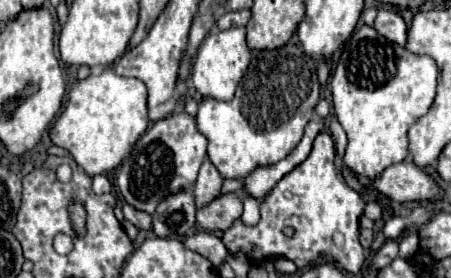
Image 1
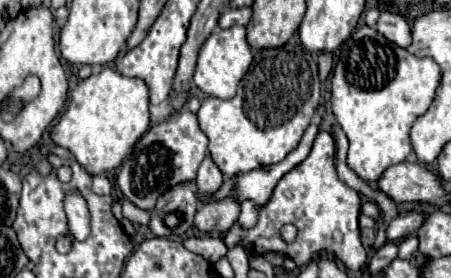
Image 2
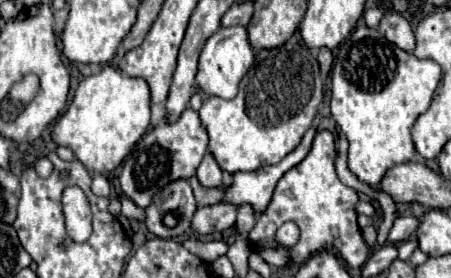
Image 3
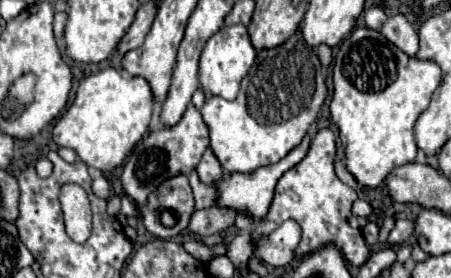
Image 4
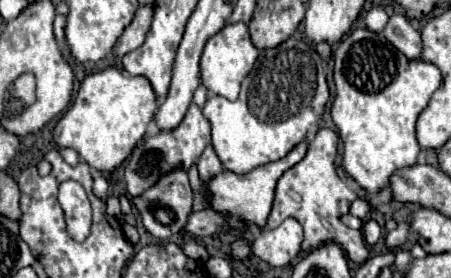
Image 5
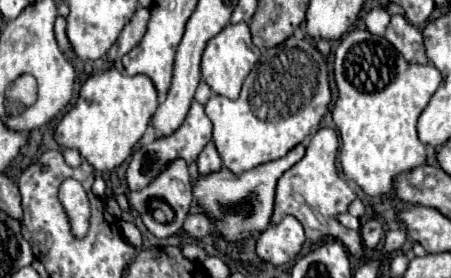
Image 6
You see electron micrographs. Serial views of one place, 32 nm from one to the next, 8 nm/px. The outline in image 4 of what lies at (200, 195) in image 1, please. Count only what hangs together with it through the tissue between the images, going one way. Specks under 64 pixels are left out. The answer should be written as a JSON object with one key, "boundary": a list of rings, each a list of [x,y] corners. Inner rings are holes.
{"boundary":[[[212,150],[204,152],[204,156],[202,156],[196,172],[198,172],[200,180],[204,184],[208,184],[208,186],[214,186],[214,184],[218,184],[222,180],[220,178],[222,176],[222,168],[220,168],[220,162],[216,160],[216,156],[212,154]]]}

